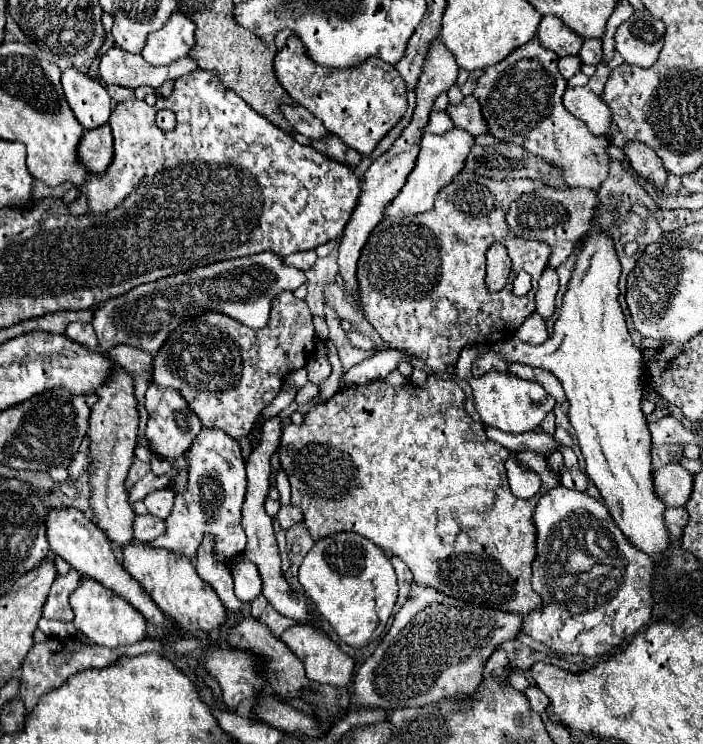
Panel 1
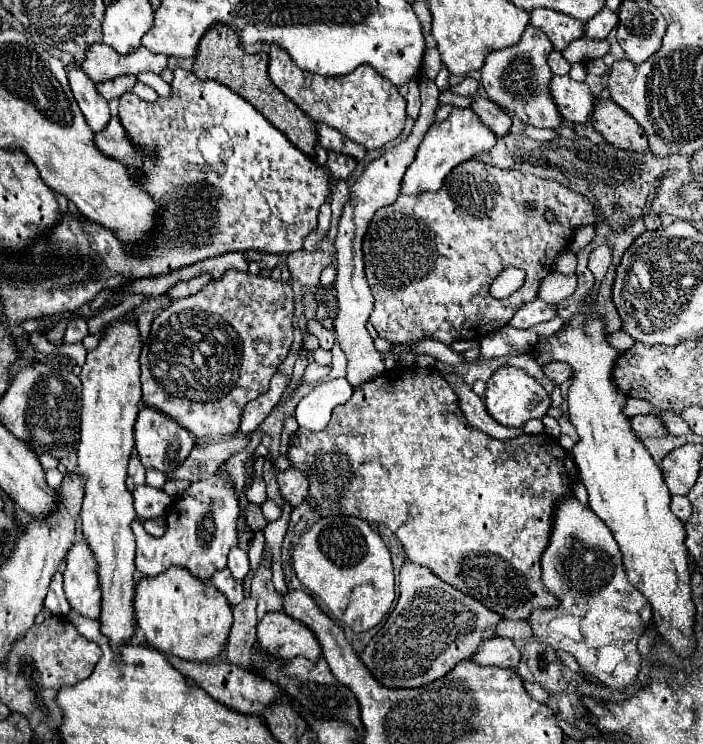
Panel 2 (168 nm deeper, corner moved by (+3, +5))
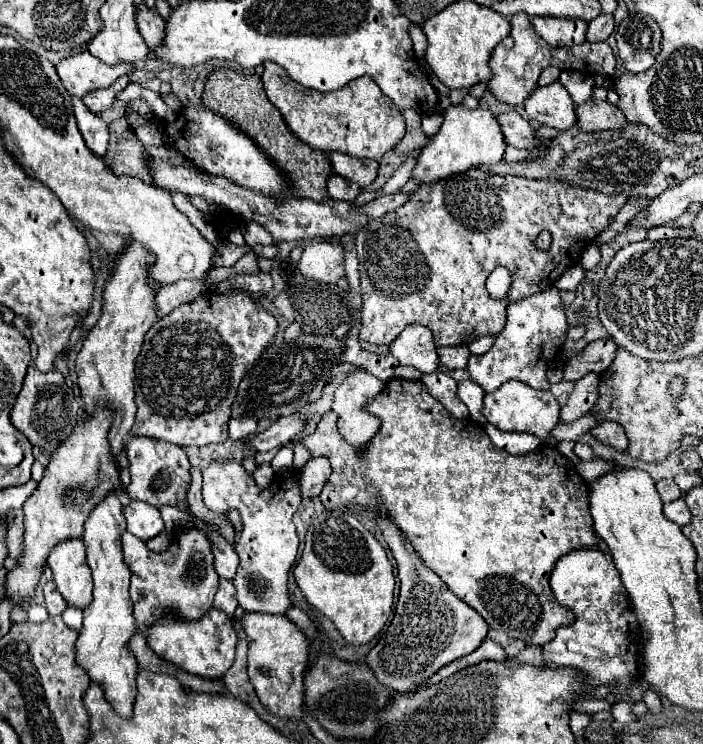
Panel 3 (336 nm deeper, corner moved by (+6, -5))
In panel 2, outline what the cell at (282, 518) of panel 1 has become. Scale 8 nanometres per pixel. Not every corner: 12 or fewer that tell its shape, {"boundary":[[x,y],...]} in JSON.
{"boundary":[[273,470],[285,496],[299,506],[307,496],[301,470]]}

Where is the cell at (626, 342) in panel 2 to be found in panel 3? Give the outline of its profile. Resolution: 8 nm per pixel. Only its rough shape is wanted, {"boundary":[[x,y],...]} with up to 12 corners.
{"boundary":[[612,338],[588,344],[566,362],[562,380],[602,374],[616,358]]}

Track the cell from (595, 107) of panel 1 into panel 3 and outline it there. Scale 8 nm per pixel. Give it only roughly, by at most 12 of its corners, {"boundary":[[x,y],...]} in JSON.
{"boundary":[[560,82],[538,86],[524,108],[544,126],[568,130],[576,104]]}

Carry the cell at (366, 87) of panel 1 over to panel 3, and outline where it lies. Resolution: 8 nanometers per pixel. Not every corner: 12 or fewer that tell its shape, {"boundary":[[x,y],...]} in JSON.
{"boundary":[[264,62],[290,130],[380,162],[406,132],[370,76],[324,94]]}

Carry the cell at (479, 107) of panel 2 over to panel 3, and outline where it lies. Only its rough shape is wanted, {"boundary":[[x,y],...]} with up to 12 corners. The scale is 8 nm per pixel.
{"boundary":[[518,112],[496,116],[506,144],[534,148],[534,130]]}

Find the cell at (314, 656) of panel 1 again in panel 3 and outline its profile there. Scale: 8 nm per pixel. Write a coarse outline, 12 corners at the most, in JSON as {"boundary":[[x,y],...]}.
{"boundary":[[246,612],[260,704],[302,718],[308,638],[282,614]]}

